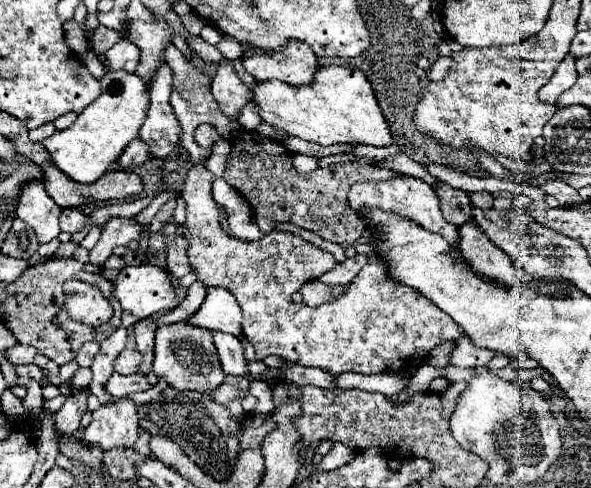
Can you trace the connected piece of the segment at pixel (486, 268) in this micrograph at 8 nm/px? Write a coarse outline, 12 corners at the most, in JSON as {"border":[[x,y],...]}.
{"border":[[476,224],[458,226],[458,248],[476,272],[506,288],[520,270]]}

